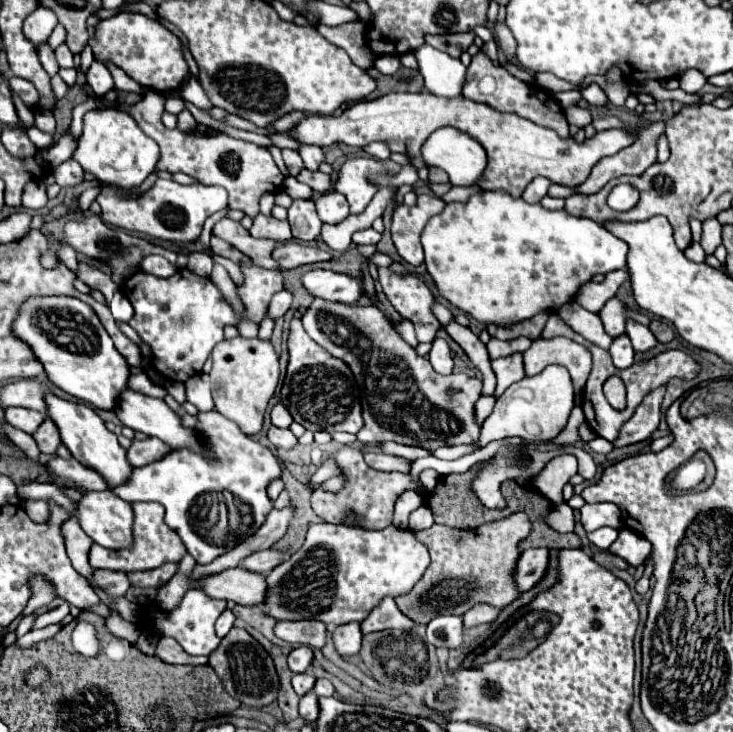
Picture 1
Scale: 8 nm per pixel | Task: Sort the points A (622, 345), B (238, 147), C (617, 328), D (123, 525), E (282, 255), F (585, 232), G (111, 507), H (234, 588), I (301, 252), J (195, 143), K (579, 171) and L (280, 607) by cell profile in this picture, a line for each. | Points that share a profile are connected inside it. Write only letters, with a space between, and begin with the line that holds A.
A
B J
C
D G
E I
F
H
K
L

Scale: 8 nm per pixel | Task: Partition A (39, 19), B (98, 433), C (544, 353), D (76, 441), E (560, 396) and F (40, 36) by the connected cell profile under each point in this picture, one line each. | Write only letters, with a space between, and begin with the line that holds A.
A F
B D
C
E

